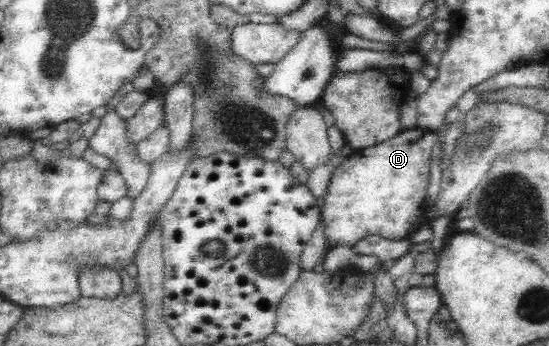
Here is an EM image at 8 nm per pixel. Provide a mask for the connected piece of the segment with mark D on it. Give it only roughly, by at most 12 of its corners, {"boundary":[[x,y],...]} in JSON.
{"boundary":[[408,128],[331,171],[328,245],[409,239],[436,135]]}

